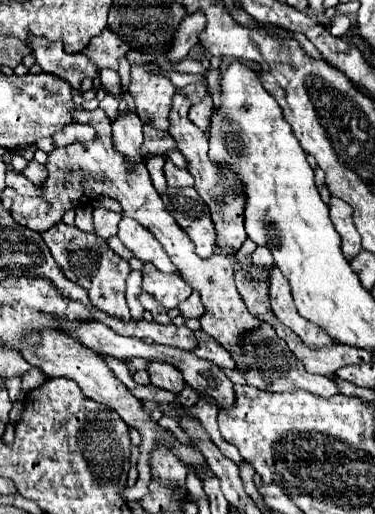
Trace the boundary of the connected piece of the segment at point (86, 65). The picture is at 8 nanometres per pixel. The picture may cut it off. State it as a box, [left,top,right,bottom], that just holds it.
[27,35,97,91]

